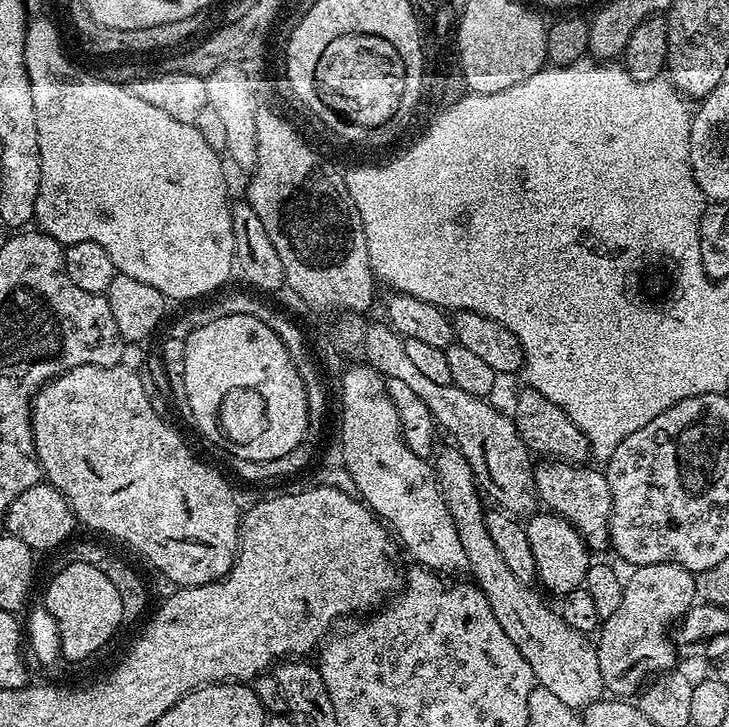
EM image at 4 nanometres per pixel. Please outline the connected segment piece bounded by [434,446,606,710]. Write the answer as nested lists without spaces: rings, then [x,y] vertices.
[[[455,446],[447,447],[441,447],[434,456],[436,482],[446,502],[446,510],[450,510],[454,526],[458,526],[458,538],[462,541],[462,550],[466,550],[468,569],[471,577],[474,576],[476,587],[482,590],[490,610],[494,610],[498,626],[506,630],[506,638],[510,638],[510,642],[518,646],[518,654],[530,662],[535,683],[550,690],[550,694],[566,702],[566,706],[577,710],[588,708],[606,692],[602,670],[598,666],[596,644],[588,641],[591,639],[585,633],[570,630],[570,626],[562,622],[559,611],[553,605],[551,608],[535,592],[535,587],[522,582],[510,571],[510,566],[506,566],[502,553],[490,538],[490,530],[486,530],[486,507],[480,501],[482,492],[476,476],[461,452]]]

